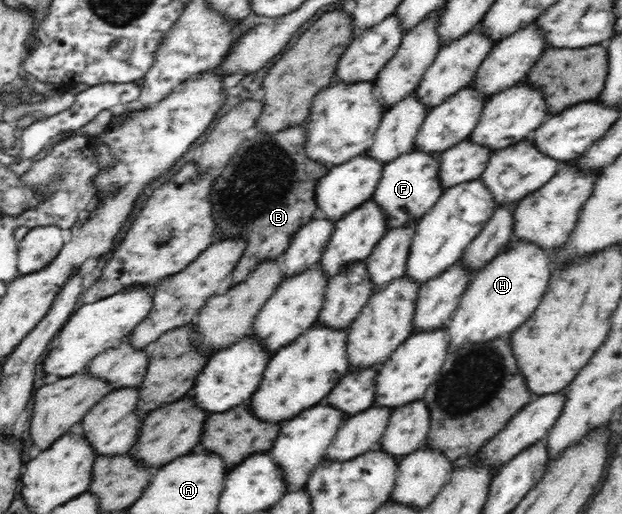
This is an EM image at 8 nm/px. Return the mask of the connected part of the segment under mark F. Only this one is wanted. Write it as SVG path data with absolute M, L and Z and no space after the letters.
M412 149L383 165L382 179L374 190L373 200L378 207L385 211L386 223L389 229L404 227L414 219L420 220L426 215L440 196L443 188L440 182L440 168L438 153L422 153Z

